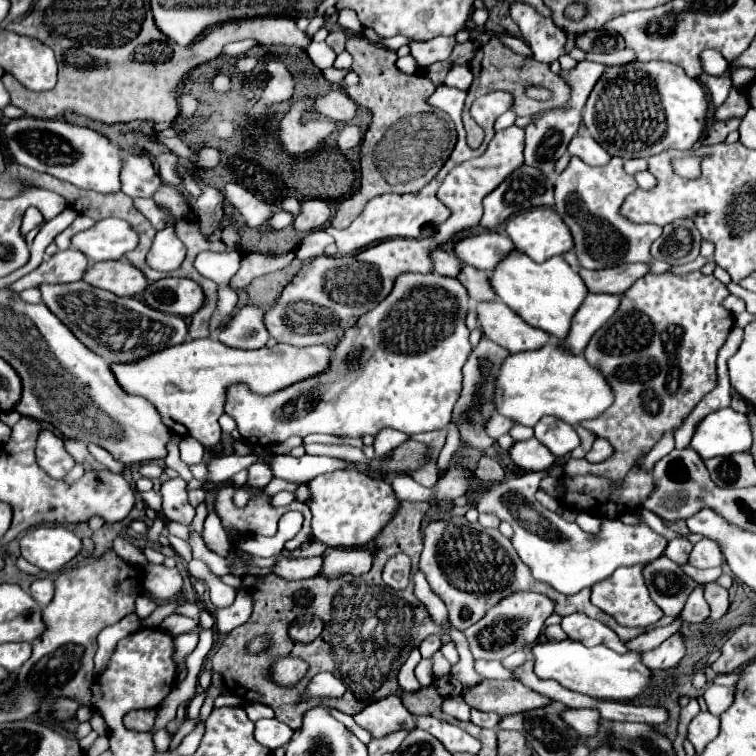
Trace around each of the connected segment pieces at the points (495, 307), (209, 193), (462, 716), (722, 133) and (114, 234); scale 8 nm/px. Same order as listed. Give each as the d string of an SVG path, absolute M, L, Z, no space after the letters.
M500 299L478 303L476 317L480 329L484 331L484 337L492 339L494 343L500 343L500 347L510 353L540 349L550 341L548 333L524 323Z
M204 187L202 195L194 201L192 211L198 215L202 235L212 235L212 231L216 231L224 215L224 195L218 189Z
M450 697L444 701L442 705L442 711L460 719L460 721L468 721L470 719L470 707L464 705L464 701L460 697Z
M730 119L726 123L712 123L708 129L706 129L706 135L702 139L702 145L716 145L716 143L722 143L730 131L736 131L740 125L740 119Z
M116 217L98 221L94 223L94 227L72 237L72 247L88 255L88 259L92 261L120 259L136 245L138 245L136 231L126 221Z

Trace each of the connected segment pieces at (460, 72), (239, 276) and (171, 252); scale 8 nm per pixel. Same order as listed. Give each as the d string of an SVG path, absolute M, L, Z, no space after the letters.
M454 65L446 77L448 87L456 87L460 91L468 91L472 85L472 73L466 65Z
M244 253L242 261L240 261L240 269L238 273L230 279L230 287L232 289L244 289L250 285L252 279L284 269L292 263L292 259L296 257L296 253L286 253L286 255L272 255L272 253Z
M166 227L156 233L152 249L148 253L148 265L156 271L174 271L182 265L186 247L176 237L174 227Z

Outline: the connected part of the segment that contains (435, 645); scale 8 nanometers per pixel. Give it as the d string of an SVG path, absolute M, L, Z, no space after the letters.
M430 635L430 637L426 637L426 639L420 643L420 653L422 653L422 657L430 659L430 657L440 649L440 645L442 645L442 641L440 641L438 635Z

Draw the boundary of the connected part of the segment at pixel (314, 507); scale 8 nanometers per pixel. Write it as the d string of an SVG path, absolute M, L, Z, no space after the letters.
M338 470L314 477L308 481L308 487L308 507L314 515L312 531L314 537L328 547L354 549L366 545L374 539L376 531L380 531L392 519L398 507L398 499L388 481L370 478L355 470Z

